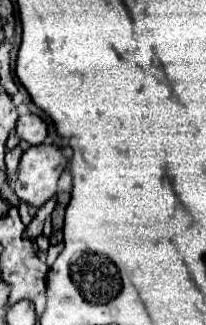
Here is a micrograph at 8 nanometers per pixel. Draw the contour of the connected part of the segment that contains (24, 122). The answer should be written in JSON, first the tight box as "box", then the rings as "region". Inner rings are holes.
{"box":[17,113,47,145],"region":[[[35,113],[21,115],[17,121],[17,135],[29,145],[39,145],[47,137],[47,123]]]}

